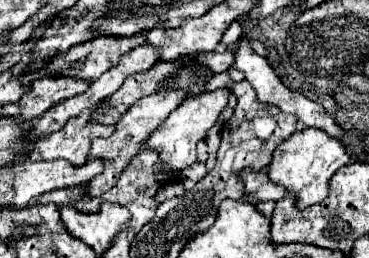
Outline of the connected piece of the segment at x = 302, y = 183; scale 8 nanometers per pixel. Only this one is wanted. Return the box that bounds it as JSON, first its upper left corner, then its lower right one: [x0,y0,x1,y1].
[267,128,351,210]

